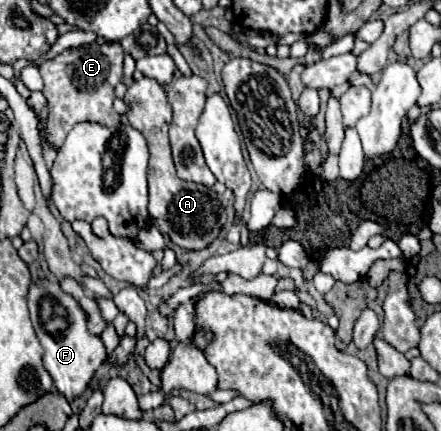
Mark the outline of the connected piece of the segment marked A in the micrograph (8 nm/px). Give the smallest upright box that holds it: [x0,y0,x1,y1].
[124,78,226,250]

